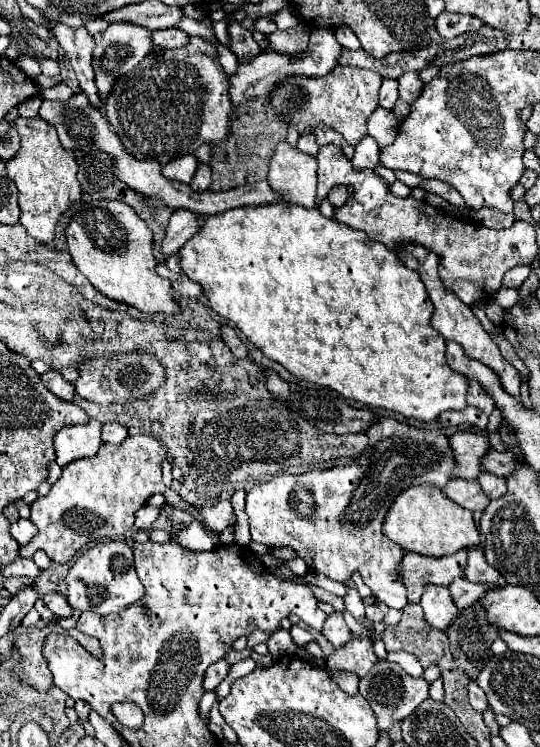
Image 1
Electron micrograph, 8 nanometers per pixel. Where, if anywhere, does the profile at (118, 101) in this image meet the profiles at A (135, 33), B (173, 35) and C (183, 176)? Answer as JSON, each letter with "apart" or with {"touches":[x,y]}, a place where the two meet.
{"A":{"touches":[126,73]},"B":{"touches":[173,48]},"C":{"touches":[177,157]}}

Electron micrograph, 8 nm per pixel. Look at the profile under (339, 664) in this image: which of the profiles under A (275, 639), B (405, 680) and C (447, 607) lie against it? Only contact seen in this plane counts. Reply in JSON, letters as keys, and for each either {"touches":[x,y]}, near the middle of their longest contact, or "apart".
{"A":"apart","B":{"touches":[369,669]},"C":"apart"}

